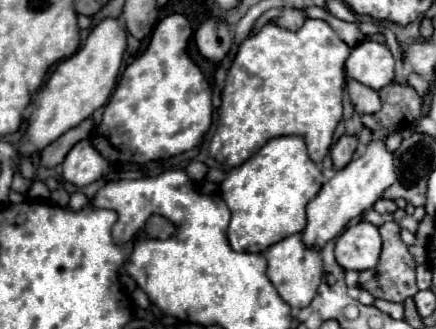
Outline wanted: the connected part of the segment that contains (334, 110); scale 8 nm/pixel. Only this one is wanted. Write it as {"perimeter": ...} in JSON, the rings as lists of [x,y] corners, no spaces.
{"perimeter":[[[311,18],[305,20],[305,24],[301,26],[299,32],[289,32],[289,30],[277,28],[275,24],[269,22],[269,24],[265,24],[257,34],[245,38],[245,40],[239,44],[239,52],[237,52],[237,56],[235,56],[235,60],[233,60],[229,72],[227,72],[227,78],[225,78],[225,88],[223,88],[221,106],[219,106],[219,118],[217,118],[217,130],[215,130],[215,136],[213,136],[213,140],[211,140],[211,146],[209,146],[209,154],[211,154],[225,170],[233,170],[233,168],[241,166],[249,156],[253,156],[253,152],[259,152],[259,148],[263,148],[267,140],[277,138],[277,136],[297,134],[297,136],[301,136],[301,138],[305,140],[305,144],[307,144],[307,136],[309,136],[309,146],[307,146],[307,148],[309,148],[309,150],[307,150],[307,152],[309,152],[309,158],[311,158],[315,164],[321,164],[323,158],[325,158],[325,154],[327,154],[329,148],[331,148],[333,132],[335,132],[335,128],[337,128],[337,124],[341,122],[341,116],[343,116],[343,114],[341,114],[341,112],[343,112],[341,94],[343,94],[343,84],[345,84],[343,68],[345,68],[345,60],[347,60],[349,52],[351,52],[351,48],[333,32],[333,28],[331,28],[327,22],[323,22],[323,20],[311,20]]]}

